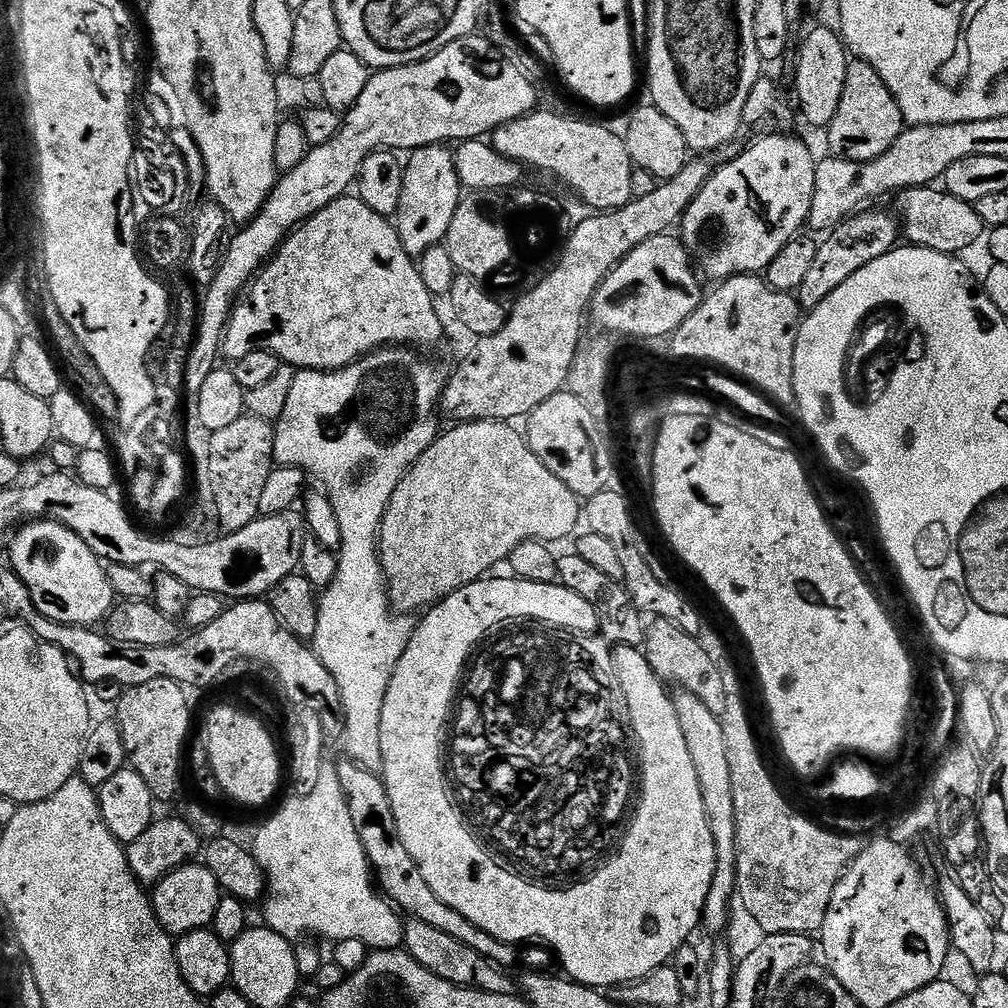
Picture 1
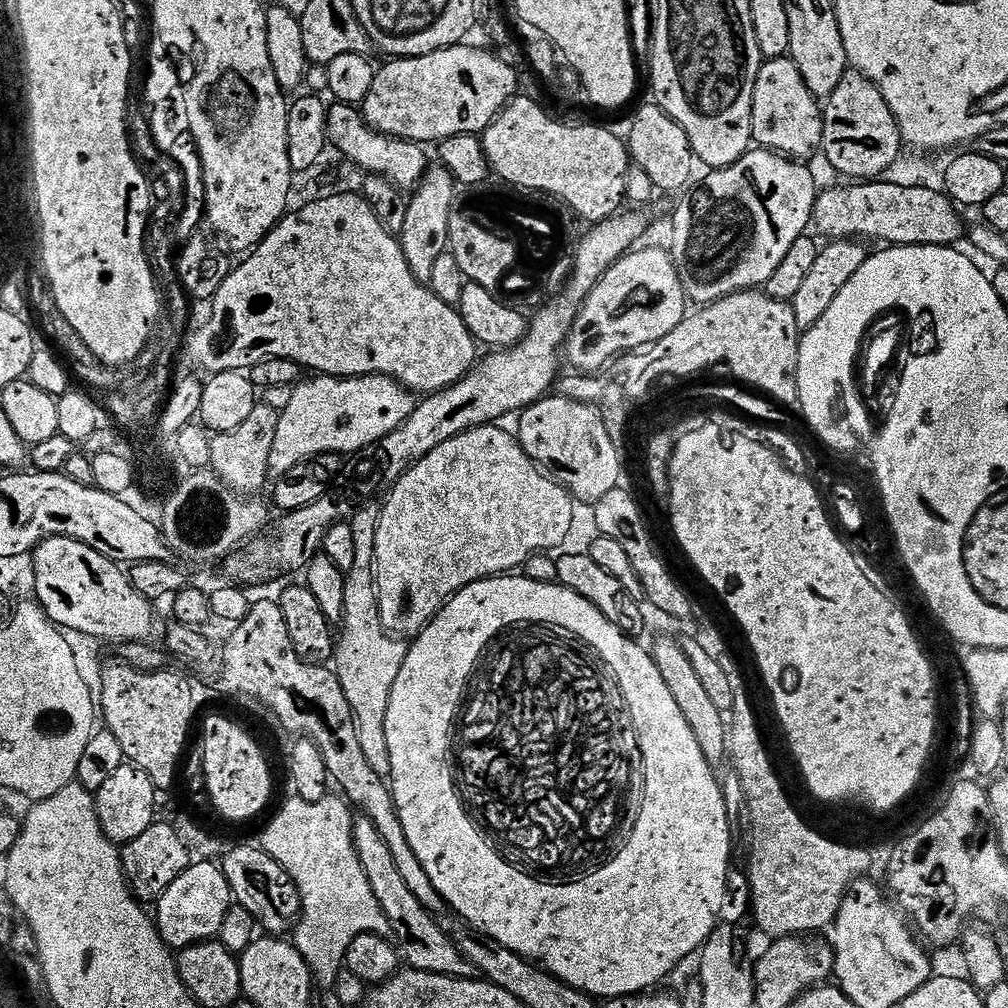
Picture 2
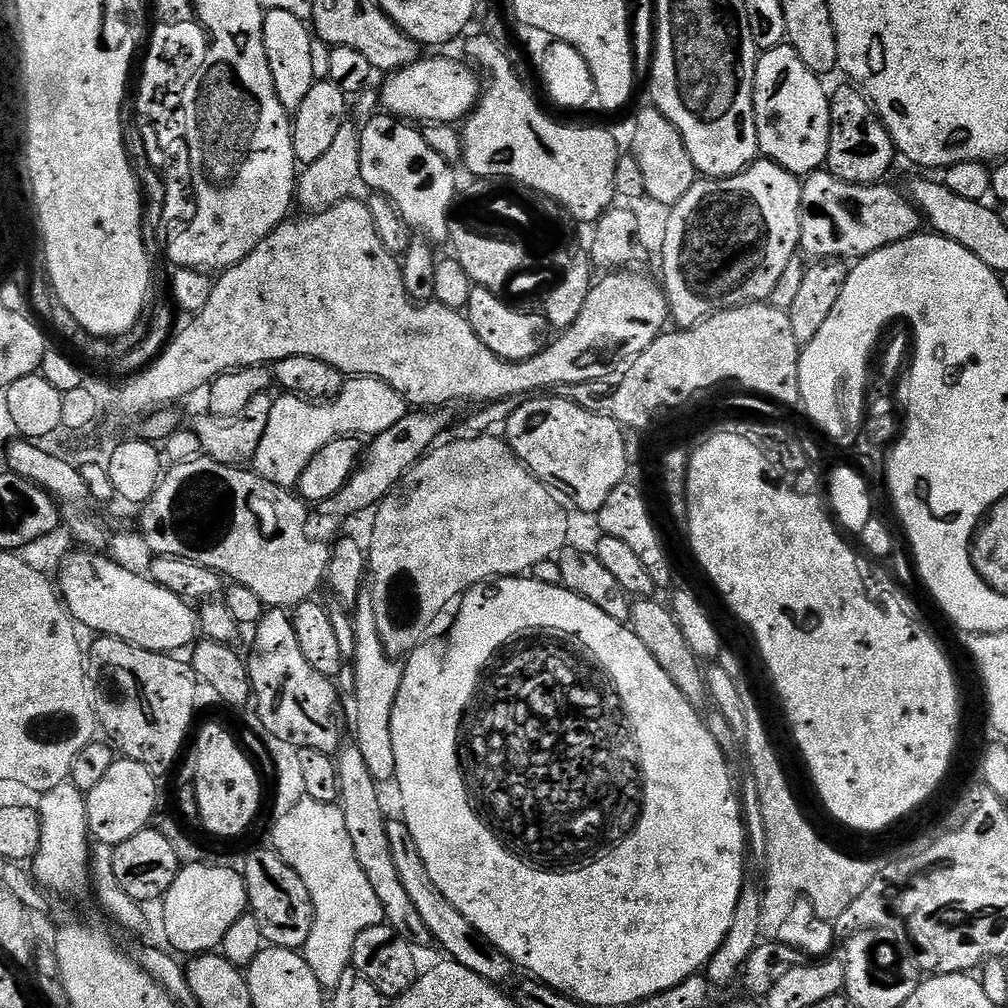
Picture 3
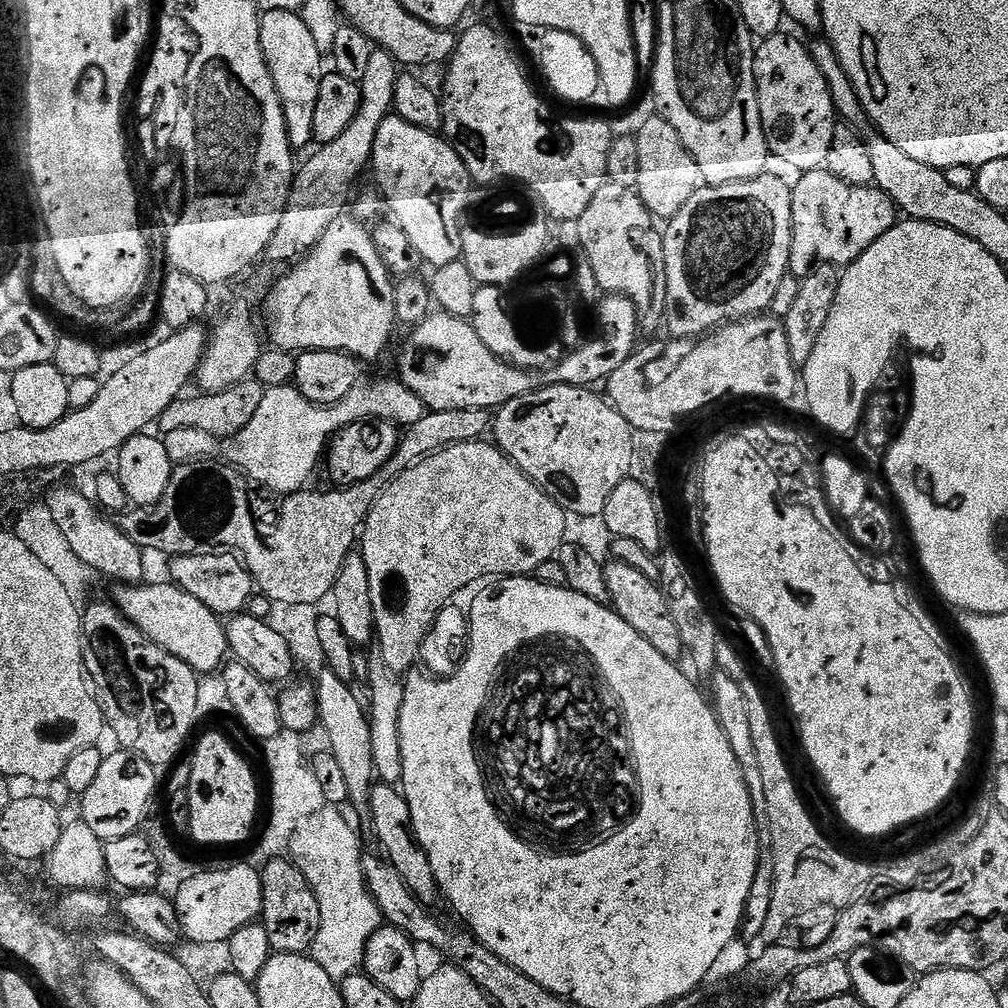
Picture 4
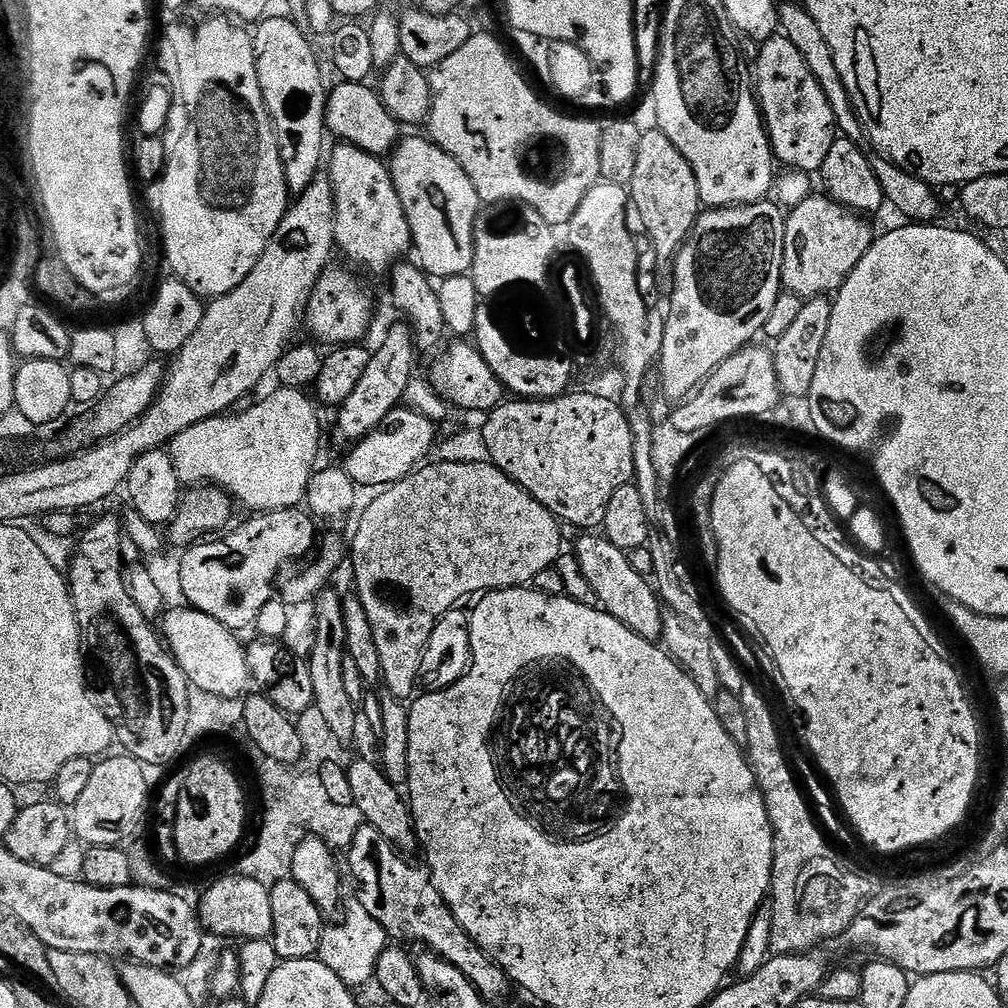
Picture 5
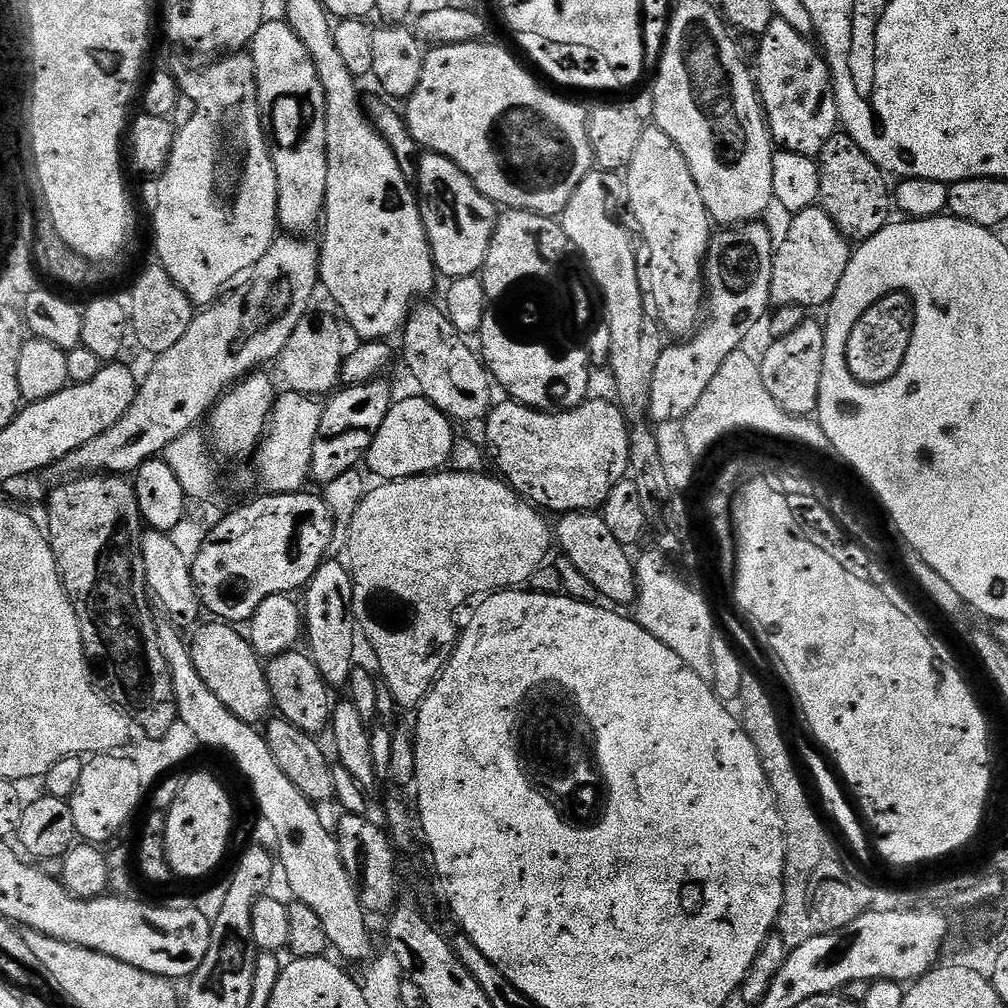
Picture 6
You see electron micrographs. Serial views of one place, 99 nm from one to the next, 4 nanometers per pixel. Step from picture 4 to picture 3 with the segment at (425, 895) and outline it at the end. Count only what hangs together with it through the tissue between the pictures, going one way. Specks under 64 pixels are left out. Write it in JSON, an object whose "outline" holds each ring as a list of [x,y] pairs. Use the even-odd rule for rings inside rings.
{"outline":[[[403,819],[388,820],[388,837],[390,854],[398,869],[398,878],[402,878],[402,887],[406,889],[410,902],[414,902],[414,907],[418,909],[418,918],[426,922],[426,930],[430,930],[433,941],[437,945],[440,943],[441,950],[445,952],[443,955],[466,966],[466,970],[474,970],[474,974],[478,974],[483,980],[489,980],[497,986],[503,985],[503,980],[514,972],[512,960],[506,958],[506,954],[502,954],[502,950],[498,950],[498,946],[490,943],[485,936],[480,936],[478,930],[474,930],[474,926],[470,926],[470,922],[466,922],[466,918],[462,918],[462,914],[458,914],[458,910],[454,910],[454,906],[446,902],[438,886],[434,886],[434,878],[430,878],[426,862],[422,862],[422,854],[418,854],[414,834],[410,834]]]}

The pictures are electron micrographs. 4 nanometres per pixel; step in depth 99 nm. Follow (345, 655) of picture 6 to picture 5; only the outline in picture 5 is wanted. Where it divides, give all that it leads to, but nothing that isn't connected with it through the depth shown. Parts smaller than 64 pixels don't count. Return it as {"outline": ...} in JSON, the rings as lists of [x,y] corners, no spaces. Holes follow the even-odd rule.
{"outline":[[[325,590],[317,594],[315,601],[317,612],[317,634],[310,641],[312,653],[306,656],[310,670],[310,682],[314,682],[314,704],[323,713],[330,724],[330,730],[337,741],[346,742],[356,732],[358,722],[358,705],[350,702],[346,694],[346,682],[342,678],[342,662],[346,655],[346,624],[343,621],[343,604],[341,594]]]}

